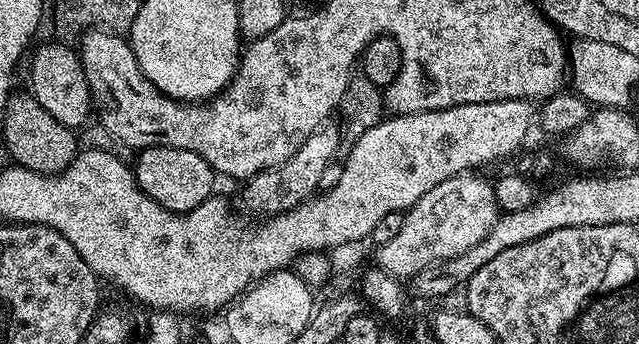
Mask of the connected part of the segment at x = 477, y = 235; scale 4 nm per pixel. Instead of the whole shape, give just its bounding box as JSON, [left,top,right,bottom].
[378,175,501,279]

